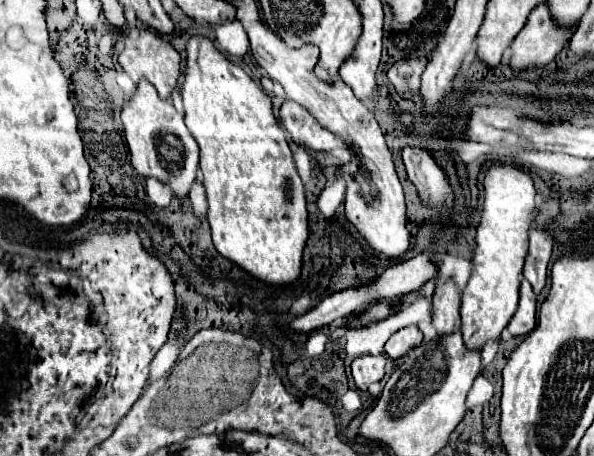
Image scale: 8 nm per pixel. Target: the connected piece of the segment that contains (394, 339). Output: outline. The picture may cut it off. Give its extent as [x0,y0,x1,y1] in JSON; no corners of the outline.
[385,326,423,358]

